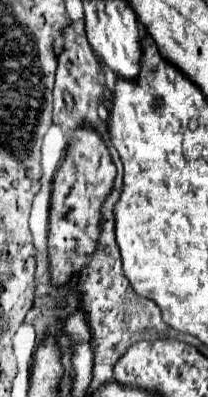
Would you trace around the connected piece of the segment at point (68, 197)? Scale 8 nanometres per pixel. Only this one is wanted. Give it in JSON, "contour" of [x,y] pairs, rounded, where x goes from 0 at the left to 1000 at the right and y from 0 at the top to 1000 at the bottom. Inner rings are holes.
{"contour":[[[370,327],[341,343],[322,398],[264,438],[245,494],[245,579],[236,579],[236,650],[245,650],[245,715],[303,725],[341,695],[380,690],[438,655],[476,594],[486,514],[514,499],[553,453],[553,418],[524,373],[447,327]]]}

